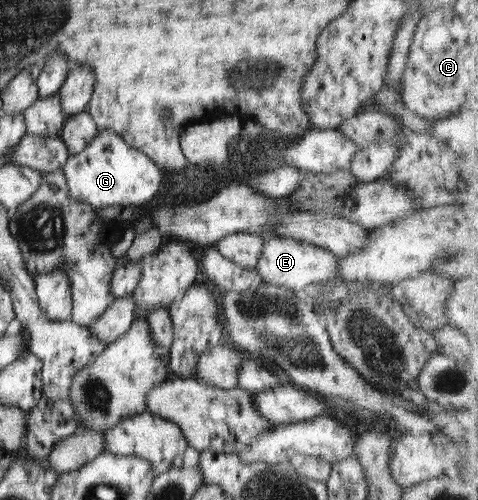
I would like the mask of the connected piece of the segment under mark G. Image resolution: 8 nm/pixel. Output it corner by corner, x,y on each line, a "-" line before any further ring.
99,129
97,135
77,155
69,155
62,171
66,177
67,194
93,208
121,205
125,211
156,198
164,182
166,168
154,164
149,156
131,147
116,131

